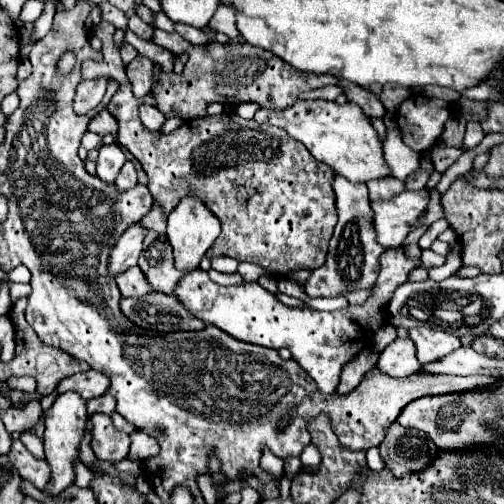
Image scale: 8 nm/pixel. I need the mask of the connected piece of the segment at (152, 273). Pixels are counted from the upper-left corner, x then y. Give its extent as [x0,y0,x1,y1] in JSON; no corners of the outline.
[139,231,185,293]

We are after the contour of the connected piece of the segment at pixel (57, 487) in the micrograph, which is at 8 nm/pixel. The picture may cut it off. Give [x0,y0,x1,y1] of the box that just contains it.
[43,391,87,495]

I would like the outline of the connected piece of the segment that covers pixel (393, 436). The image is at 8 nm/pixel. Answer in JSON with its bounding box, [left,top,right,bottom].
[379,421,437,477]

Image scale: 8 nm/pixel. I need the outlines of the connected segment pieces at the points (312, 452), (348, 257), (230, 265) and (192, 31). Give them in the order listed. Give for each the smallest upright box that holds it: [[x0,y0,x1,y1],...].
[[301,445,321,467],[305,175,383,297],[211,257,237,273],[175,25,213,45]]

